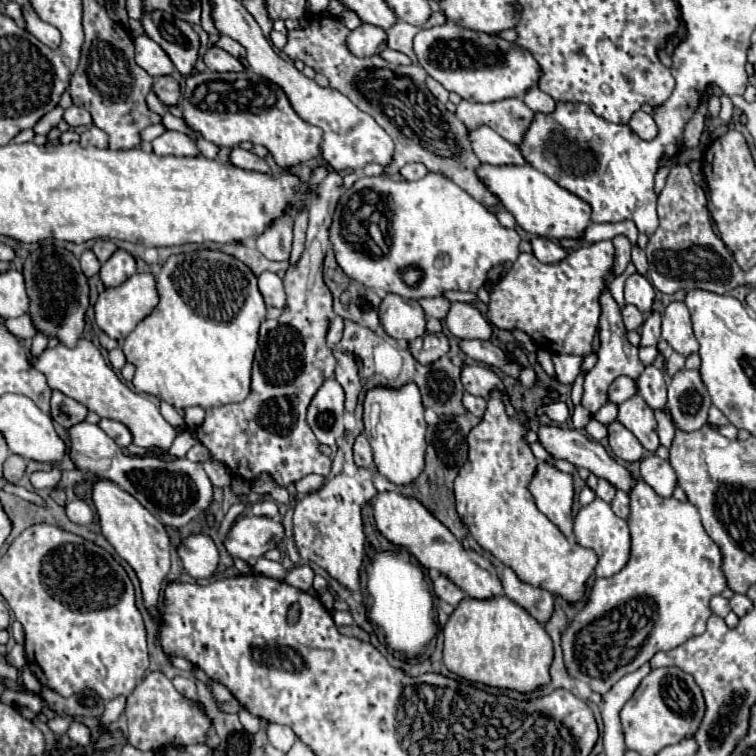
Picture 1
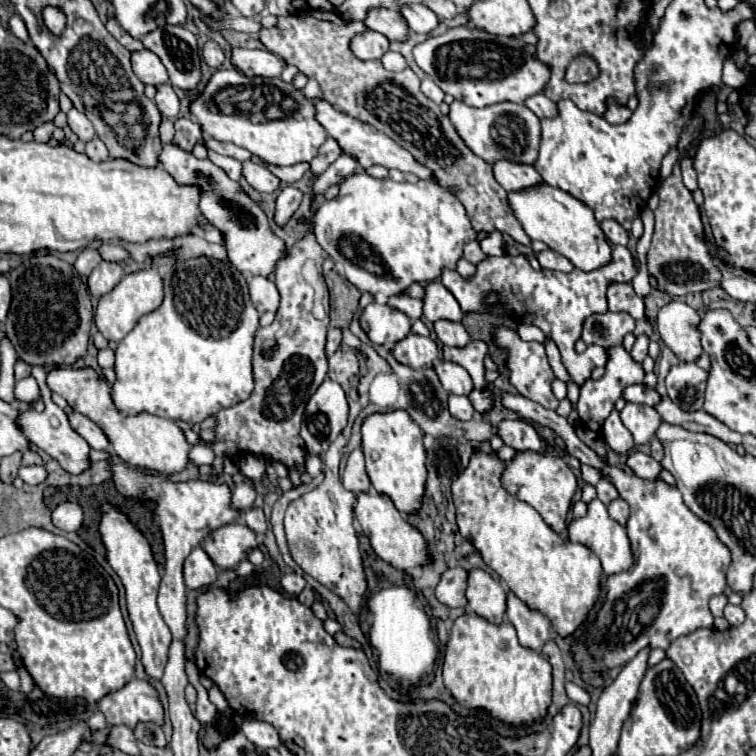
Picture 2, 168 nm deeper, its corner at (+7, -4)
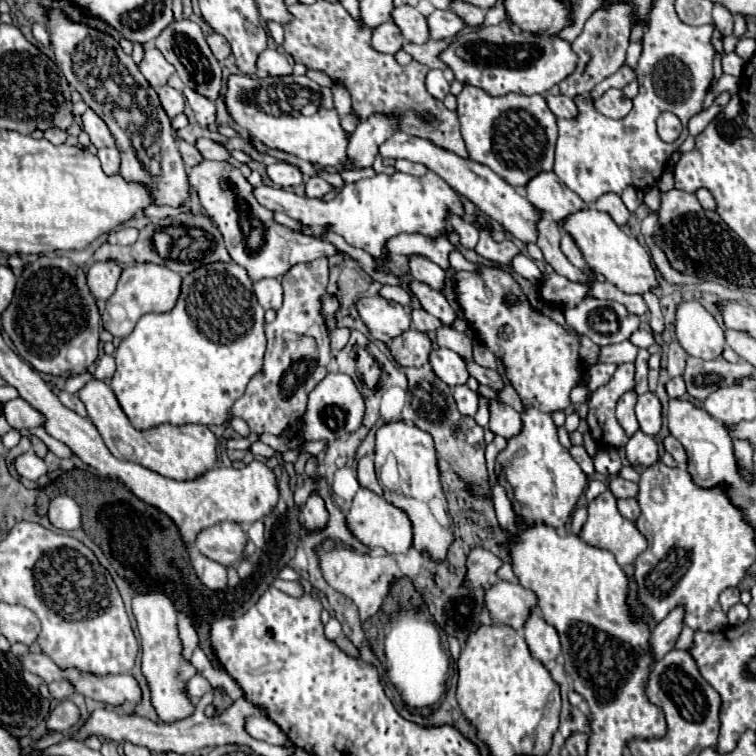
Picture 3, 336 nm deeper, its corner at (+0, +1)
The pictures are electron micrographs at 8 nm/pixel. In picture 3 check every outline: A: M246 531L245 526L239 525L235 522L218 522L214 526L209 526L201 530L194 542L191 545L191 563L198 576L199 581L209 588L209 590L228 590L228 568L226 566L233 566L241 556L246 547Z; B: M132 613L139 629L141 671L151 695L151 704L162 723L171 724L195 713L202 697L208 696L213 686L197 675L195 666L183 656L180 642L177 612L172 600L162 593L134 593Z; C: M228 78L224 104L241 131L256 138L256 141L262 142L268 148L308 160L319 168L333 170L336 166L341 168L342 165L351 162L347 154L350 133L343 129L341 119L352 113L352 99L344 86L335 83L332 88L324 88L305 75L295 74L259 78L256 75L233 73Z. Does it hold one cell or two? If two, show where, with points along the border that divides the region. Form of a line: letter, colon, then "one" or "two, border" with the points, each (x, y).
A: two, border (193, 551), (197, 550), (225, 566)
B: two, border (196, 675), (186, 684), (185, 691), (197, 702)
C: two, border (331, 88), (334, 108), (340, 119)

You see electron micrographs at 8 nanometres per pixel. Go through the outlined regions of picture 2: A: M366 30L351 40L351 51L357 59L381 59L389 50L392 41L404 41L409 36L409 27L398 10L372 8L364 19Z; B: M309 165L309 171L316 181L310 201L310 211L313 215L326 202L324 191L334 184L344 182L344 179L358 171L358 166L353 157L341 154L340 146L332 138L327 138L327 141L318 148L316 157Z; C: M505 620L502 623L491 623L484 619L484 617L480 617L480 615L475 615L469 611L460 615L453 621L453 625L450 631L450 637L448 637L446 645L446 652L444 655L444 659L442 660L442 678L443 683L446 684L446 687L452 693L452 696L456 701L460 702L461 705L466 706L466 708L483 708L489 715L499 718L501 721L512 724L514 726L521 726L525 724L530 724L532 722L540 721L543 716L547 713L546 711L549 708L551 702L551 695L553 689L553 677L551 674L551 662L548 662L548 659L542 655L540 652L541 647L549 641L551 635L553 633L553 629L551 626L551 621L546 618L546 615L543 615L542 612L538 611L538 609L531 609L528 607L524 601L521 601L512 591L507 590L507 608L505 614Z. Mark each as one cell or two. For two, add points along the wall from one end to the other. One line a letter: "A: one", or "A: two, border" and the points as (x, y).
A: two, border (366, 28), (381, 32), (390, 41)
B: two, border (340, 153), (328, 166), (316, 179)
C: two, border (506, 618), (515, 629), (517, 640), (524, 646), (539, 651)

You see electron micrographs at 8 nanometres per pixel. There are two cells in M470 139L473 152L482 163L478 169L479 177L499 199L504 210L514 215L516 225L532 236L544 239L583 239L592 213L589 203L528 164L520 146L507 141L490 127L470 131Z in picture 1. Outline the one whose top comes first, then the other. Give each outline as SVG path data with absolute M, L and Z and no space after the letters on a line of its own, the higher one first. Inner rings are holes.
M482 126L470 131L471 146L481 163L494 166L527 166L520 146L507 141L490 127Z
M482 163L478 175L487 188L499 199L504 210L514 215L516 225L532 236L559 241L560 239L583 239L590 224L592 207L589 203L567 191L553 179L527 166L494 166Z

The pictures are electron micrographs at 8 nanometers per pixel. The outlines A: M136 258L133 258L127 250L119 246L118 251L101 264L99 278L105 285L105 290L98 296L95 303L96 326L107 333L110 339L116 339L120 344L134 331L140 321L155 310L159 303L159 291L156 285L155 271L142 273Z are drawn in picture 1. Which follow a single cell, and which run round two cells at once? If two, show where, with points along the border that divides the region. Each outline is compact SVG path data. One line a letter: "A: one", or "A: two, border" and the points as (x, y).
A: two, border (140, 270), (136, 271), (121, 284), (106, 288)

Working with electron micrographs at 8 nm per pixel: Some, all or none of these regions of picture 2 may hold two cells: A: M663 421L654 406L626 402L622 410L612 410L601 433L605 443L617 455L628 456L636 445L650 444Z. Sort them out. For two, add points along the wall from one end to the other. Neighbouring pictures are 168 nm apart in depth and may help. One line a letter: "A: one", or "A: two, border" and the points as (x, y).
A: two, border (619, 412), (619, 419), (631, 434), (635, 444)

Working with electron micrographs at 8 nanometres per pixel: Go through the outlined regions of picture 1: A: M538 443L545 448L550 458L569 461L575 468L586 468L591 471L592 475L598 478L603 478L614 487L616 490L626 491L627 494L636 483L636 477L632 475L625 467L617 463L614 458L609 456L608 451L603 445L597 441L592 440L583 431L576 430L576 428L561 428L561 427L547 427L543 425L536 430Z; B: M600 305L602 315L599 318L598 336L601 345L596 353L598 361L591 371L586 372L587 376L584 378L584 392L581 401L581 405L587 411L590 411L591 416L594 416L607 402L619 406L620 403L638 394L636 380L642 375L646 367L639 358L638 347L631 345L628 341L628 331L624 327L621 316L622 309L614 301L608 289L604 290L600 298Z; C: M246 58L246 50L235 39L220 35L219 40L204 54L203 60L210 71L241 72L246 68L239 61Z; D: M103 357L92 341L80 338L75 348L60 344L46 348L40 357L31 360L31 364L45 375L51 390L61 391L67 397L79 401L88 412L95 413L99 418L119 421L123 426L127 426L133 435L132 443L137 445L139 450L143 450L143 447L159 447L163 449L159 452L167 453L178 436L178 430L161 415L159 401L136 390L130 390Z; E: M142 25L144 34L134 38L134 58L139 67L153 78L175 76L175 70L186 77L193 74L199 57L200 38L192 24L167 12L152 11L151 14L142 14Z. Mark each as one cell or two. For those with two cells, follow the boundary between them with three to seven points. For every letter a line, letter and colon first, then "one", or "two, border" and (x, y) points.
A: one
B: two, border (635, 380), (630, 376), (619, 376), (609, 386), (609, 401)
C: two, border (215, 44), (227, 51), (239, 59)
D: one
E: two, border (144, 34), (160, 46), (176, 69)

